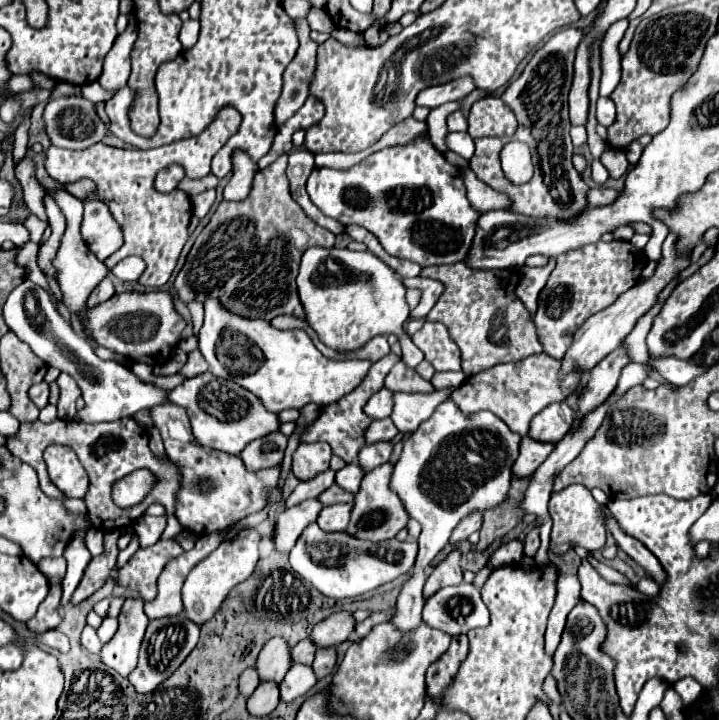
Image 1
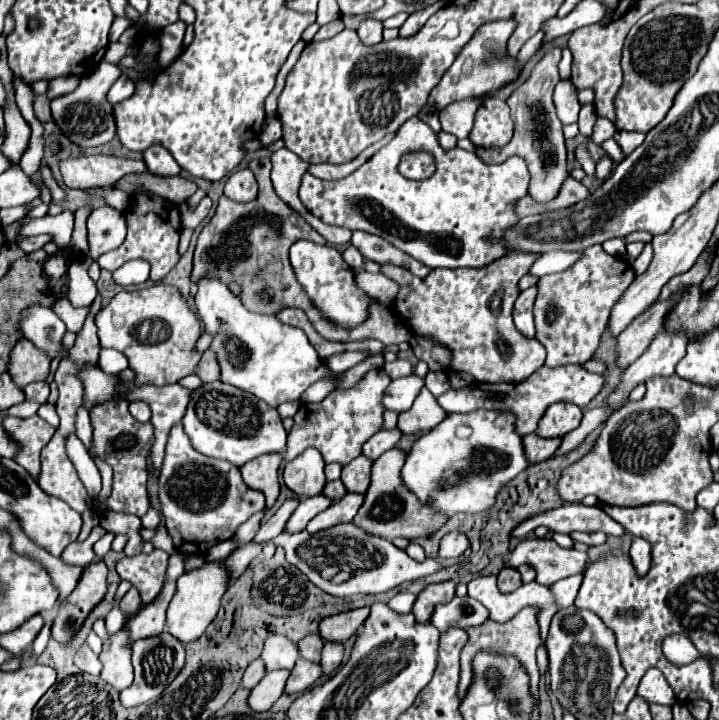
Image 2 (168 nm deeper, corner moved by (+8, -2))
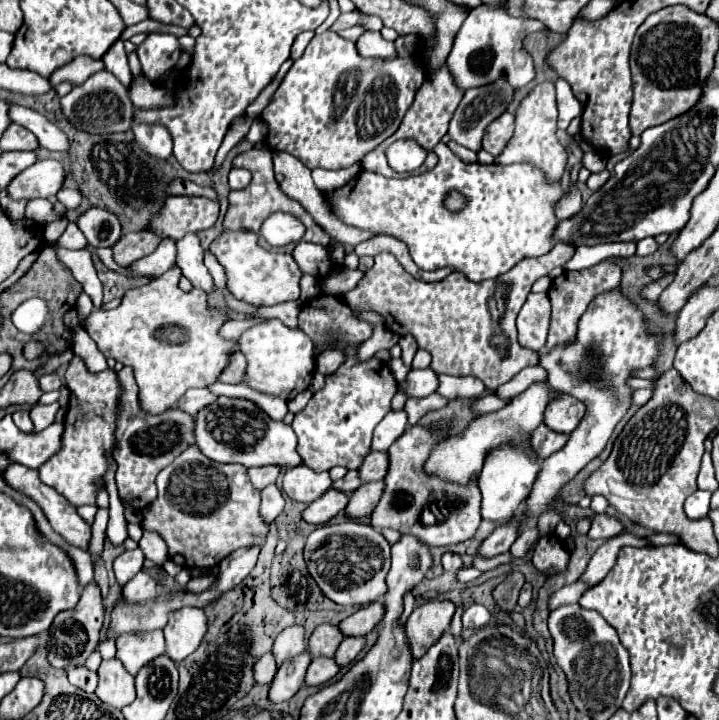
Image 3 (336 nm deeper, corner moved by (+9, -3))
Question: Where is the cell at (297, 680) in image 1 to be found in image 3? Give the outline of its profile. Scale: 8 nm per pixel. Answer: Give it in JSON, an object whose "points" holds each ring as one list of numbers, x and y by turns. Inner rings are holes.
{"points":[[325,656,313,658,313,662,311,662,309,670,307,670,307,676,305,676,305,684,307,686,321,686,321,684,329,682,331,678,335,678,335,674,339,670,341,668,333,658,325,658]]}

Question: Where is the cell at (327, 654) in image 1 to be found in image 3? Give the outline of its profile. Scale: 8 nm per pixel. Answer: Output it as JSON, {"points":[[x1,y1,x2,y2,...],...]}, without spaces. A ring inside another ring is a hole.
{"points":[[347,636,343,640,343,644,339,646,339,652,335,654,337,664,341,664,341,666,351,664,359,656,359,652,365,648,365,644,367,644,365,638,351,638,351,636]]}

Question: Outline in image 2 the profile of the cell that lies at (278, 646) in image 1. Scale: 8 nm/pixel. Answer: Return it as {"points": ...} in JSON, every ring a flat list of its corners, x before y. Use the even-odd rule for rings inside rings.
{"points":[[284,635,268,637,264,643,264,651,260,655,266,671,274,671,274,669,288,669,290,671,298,657,300,657,298,647,290,639,286,639]]}

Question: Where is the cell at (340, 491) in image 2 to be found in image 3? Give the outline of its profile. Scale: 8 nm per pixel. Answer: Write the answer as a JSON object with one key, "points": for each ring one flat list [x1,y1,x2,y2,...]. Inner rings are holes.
{"points":[[349,470,341,480,333,482,333,488,339,488,341,492,353,494,361,484,363,484,363,482,361,482,361,478,359,478,359,472,357,472,357,470]]}

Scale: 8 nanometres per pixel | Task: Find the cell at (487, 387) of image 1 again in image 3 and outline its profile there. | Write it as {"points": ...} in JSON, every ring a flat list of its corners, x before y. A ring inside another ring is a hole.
{"points":[[433,392,431,396,425,396,425,398,409,398,405,404,405,412,409,414,409,424,411,426,417,424,427,412,443,408,445,404,447,404,447,398,443,398,437,392]]}

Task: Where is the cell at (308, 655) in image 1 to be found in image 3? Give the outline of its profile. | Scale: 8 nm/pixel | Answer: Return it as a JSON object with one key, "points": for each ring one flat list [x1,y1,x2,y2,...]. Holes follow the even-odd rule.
{"points":[[321,624,309,638,309,652,311,656,335,656,343,638,345,634,339,630,339,626]]}

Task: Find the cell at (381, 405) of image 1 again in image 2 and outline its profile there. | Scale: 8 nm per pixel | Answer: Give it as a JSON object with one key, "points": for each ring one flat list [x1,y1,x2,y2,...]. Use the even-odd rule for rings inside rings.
{"points":[[410,375,410,377,402,377,402,379,392,381,386,387,384,397,382,397,384,409,396,411,396,413,408,411,412,407,412,403,414,403,416,395,420,393,422,385,424,385,424,379,420,379,416,375]]}

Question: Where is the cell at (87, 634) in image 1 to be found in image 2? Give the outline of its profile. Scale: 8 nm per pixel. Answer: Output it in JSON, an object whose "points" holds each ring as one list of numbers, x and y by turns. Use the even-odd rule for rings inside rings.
{"points":[[86,643,76,651,74,663,76,663,84,673,90,673,90,675,98,675,100,669,102,669,102,663,100,663,98,655,96,655]]}

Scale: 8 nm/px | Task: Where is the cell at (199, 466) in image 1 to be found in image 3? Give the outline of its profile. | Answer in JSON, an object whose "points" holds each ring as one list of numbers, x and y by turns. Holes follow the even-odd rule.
{"points":[[191,446,159,472,157,488,159,496,143,510,141,526,143,530,157,532,165,540,169,558,179,566,215,568,237,548,265,544,269,524,261,520,259,490,253,488,243,466,211,462,197,446]]}

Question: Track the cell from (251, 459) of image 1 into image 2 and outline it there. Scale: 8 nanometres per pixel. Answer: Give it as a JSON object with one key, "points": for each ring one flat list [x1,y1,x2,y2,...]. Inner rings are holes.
{"points":[[268,453,260,455,240,467,242,477,248,487,258,489,266,495,266,507,272,507,278,497,278,469,280,469,282,455,280,453]]}

